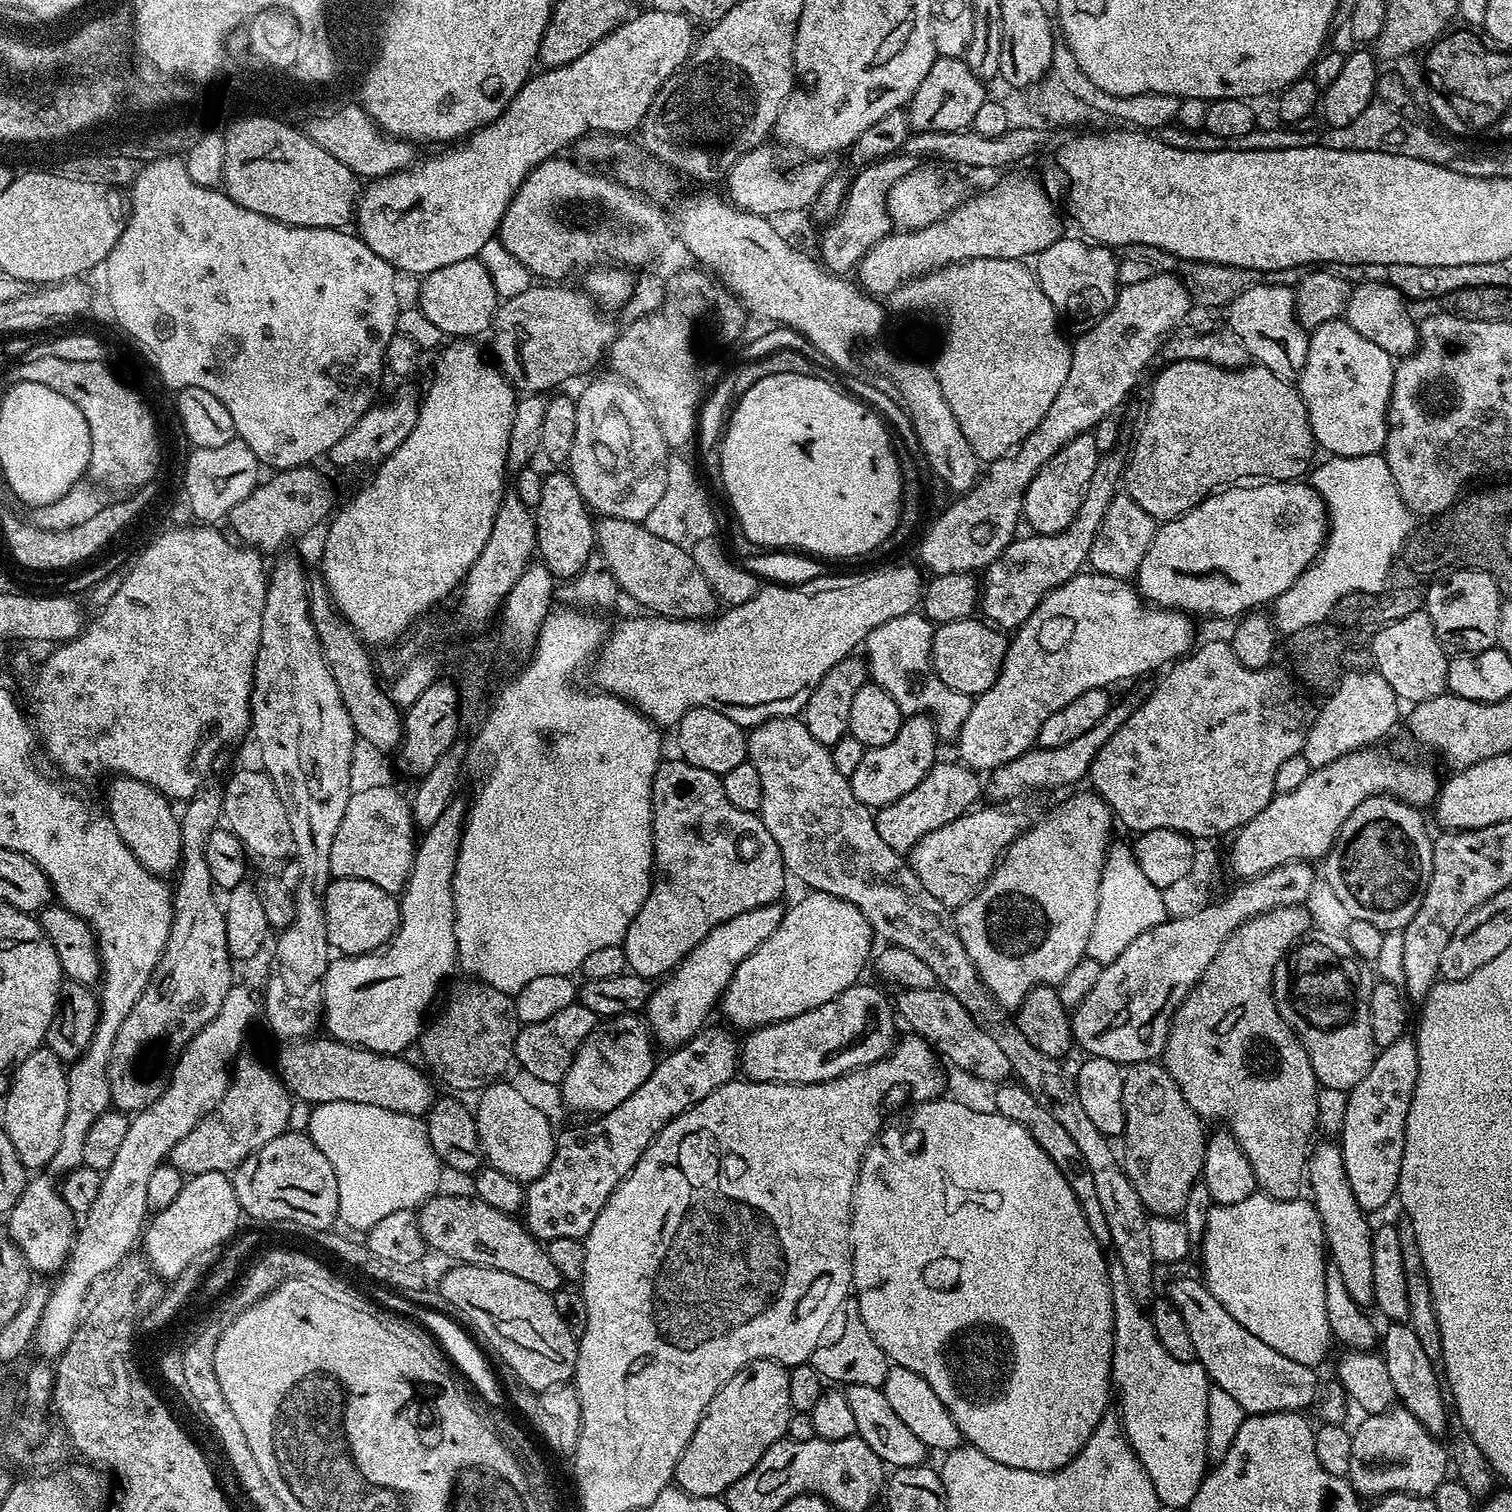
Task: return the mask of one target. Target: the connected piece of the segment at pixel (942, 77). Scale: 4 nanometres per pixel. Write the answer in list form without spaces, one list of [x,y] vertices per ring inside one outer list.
[[[937,56],[906,105],[909,129],[912,132],[963,132],[971,129],[974,114],[978,114],[986,98],[984,88],[985,81],[978,79],[963,58]]]

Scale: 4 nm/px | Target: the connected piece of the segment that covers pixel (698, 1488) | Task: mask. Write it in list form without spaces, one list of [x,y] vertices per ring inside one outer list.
[[[755,1360],[745,1364],[718,1394],[710,1402],[708,1411],[698,1422],[682,1458],[676,1464],[674,1473],[675,1487],[681,1488],[686,1494],[691,1496],[714,1496],[723,1497],[728,1487],[734,1482],[738,1482],[762,1458],[762,1454],[774,1442],[785,1439],[788,1435],[788,1423],[792,1417],[793,1410],[790,1406],[790,1378],[789,1369],[785,1365],[774,1362],[773,1360]]]

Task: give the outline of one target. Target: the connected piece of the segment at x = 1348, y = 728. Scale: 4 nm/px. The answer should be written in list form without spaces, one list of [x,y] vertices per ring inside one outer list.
[[[1375,670],[1344,672],[1336,689],[1325,700],[1328,701],[1319,705],[1316,718],[1308,729],[1302,753],[1312,769],[1330,766],[1330,762],[1338,758],[1375,745],[1375,740],[1382,739],[1395,726],[1402,707],[1390,682]]]

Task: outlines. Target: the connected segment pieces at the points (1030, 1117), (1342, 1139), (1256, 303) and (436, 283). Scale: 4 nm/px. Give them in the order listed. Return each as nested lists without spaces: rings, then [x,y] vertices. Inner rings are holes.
[[[1001,1082],[995,1085],[995,1090],[995,1112],[1010,1118],[1010,1122],[1018,1122],[1018,1126],[1022,1126],[1022,1130],[1026,1130],[1026,1134],[1030,1134],[1030,1138],[1034,1138],[1034,1142],[1038,1142],[1038,1146],[1042,1146],[1042,1150],[1046,1150],[1050,1162],[1054,1162],[1054,1166],[1058,1166],[1058,1170],[1062,1170],[1062,1178],[1066,1178],[1066,1182],[1070,1182],[1070,1190],[1074,1190],[1074,1198],[1078,1198],[1080,1209],[1094,1238],[1102,1246],[1111,1245],[1110,1226],[1106,1226],[1106,1214],[1102,1214],[1102,1206],[1098,1203],[1098,1189],[1094,1187],[1090,1166],[1086,1166],[1086,1158],[1082,1154],[1082,1150],[1078,1150],[1074,1138],[1070,1138],[1069,1132],[1062,1127],[1062,1122],[1056,1121],[1054,1114],[1050,1114],[1050,1110],[1046,1110],[1046,1106],[1042,1106],[1042,1102],[1038,1102],[1038,1098],[1034,1098],[1034,1094],[1030,1094],[1030,1090],[1026,1090],[1023,1084]]]
[[[1405,1034],[1398,1042],[1379,1049],[1376,1061],[1370,1066],[1366,1078],[1358,1082],[1351,1092],[1347,1093],[1345,1120],[1338,1133],[1338,1143],[1342,1162],[1346,1166],[1346,1178],[1350,1178],[1350,1190],[1358,1198],[1358,1206],[1365,1214],[1373,1214],[1388,1203],[1393,1203],[1400,1187],[1402,1174],[1402,1154],[1406,1142],[1406,1118],[1410,1102],[1414,1098],[1414,1086],[1418,1082],[1418,1046],[1411,1035]]]
[[[1260,284],[1245,289],[1226,308],[1226,323],[1245,343],[1249,357],[1259,367],[1268,368],[1282,379],[1292,382],[1304,369],[1309,333],[1296,317],[1296,294],[1291,287]]]
[[[478,259],[453,262],[451,266],[442,266],[442,270],[434,270],[419,281],[420,300],[418,306],[438,330],[444,332],[448,338],[476,338],[479,332],[487,333],[496,317],[498,297],[494,290],[494,282],[490,282],[490,274],[486,274],[486,266]]]

